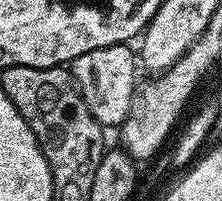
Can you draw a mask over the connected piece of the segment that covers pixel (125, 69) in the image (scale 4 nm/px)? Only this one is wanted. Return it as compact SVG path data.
M130 43L89 50L89 54L81 54L81 58L71 61L69 71L75 78L75 85L79 87L85 106L89 106L89 114L93 114L93 118L97 118L104 129L118 129L125 122L137 91L135 68L137 56Z

